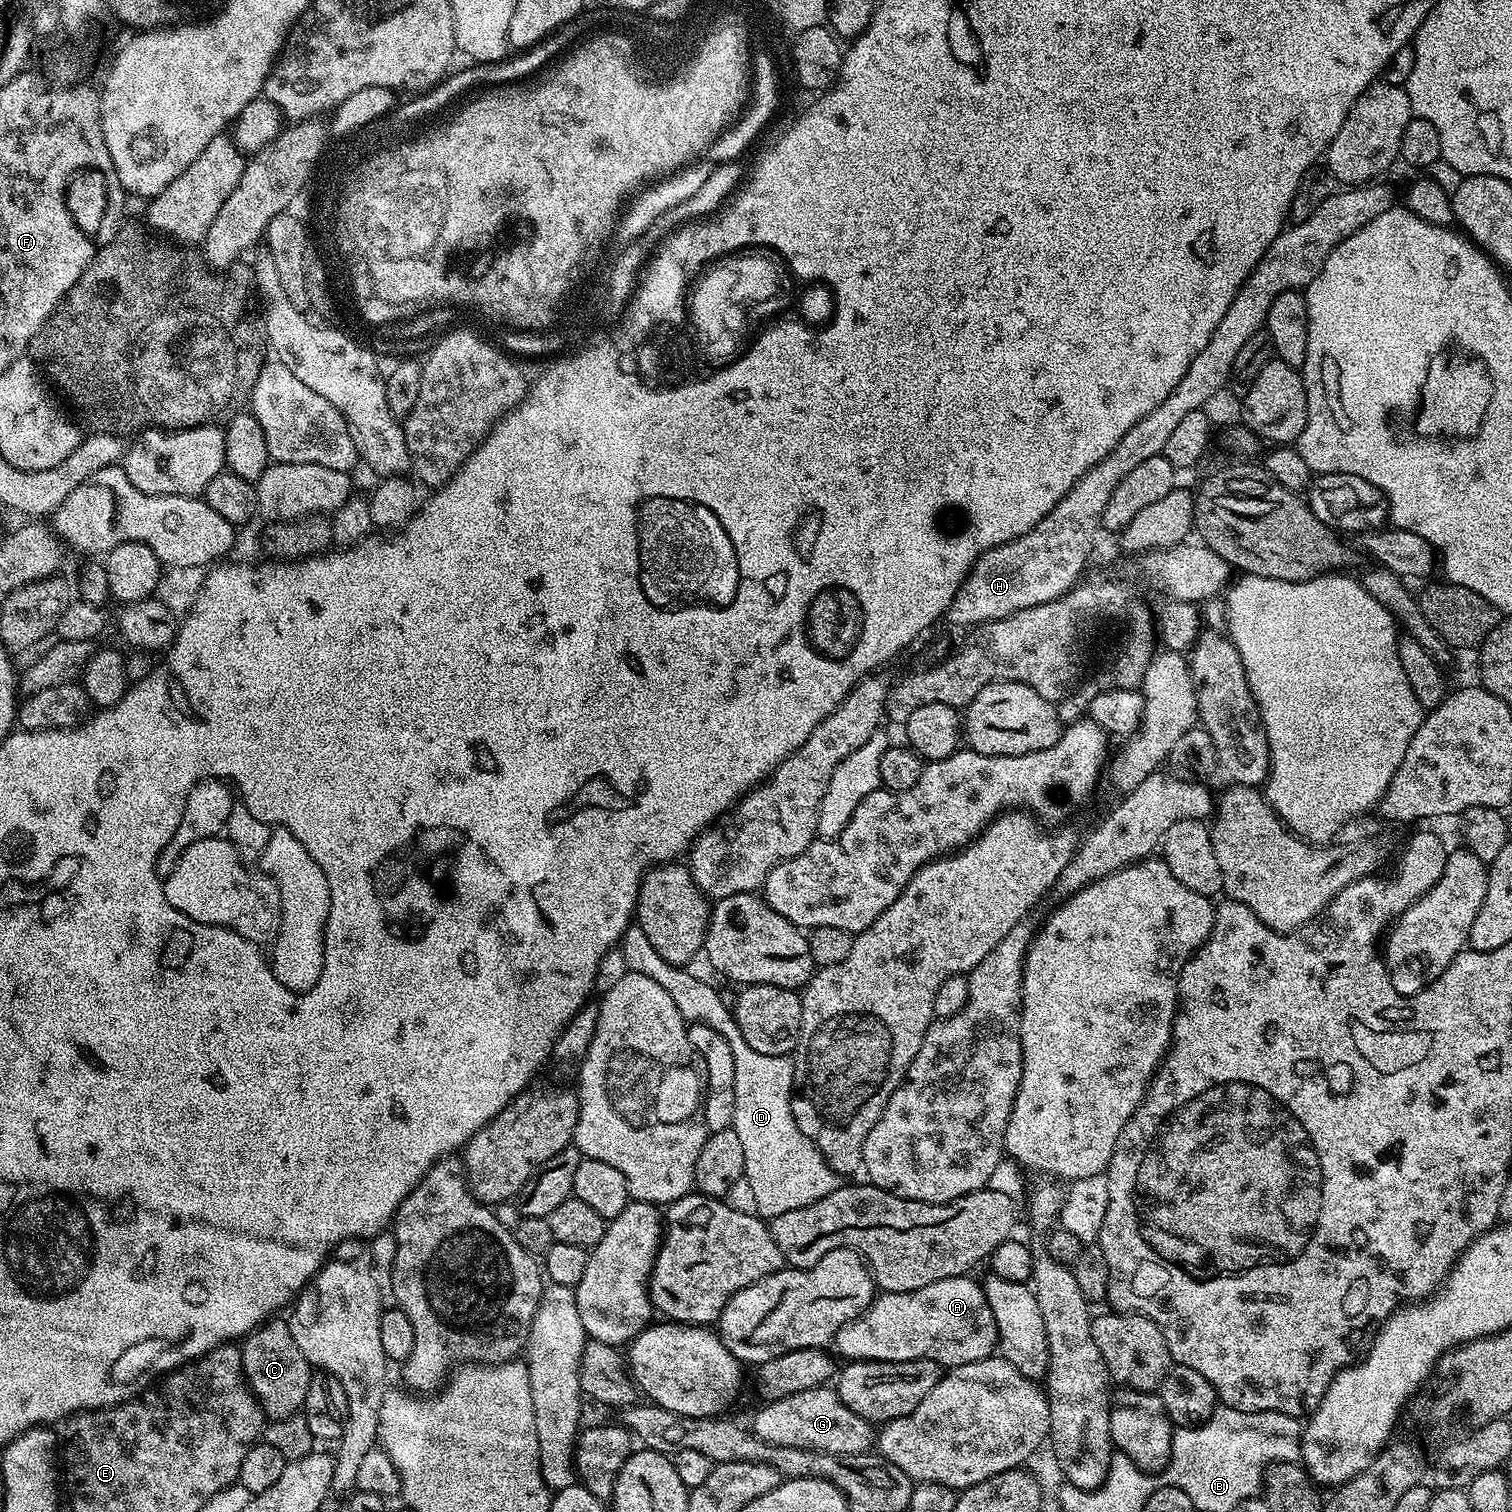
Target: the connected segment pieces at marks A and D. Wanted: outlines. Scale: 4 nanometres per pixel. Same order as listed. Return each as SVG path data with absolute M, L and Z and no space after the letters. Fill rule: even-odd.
M971 1275L942 1278L942 1282L930 1282L922 1290L909 1292L880 1292L872 1305L854 1322L838 1332L834 1341L837 1353L848 1362L857 1360L881 1360L882 1362L906 1362L907 1360L932 1360L945 1369L957 1368L970 1362L984 1360L997 1351L994 1314L986 1302L984 1285Z
M630 926L620 937L618 952L624 955L624 968L629 972L646 974L646 978L654 978L666 994L674 1001L674 1006L678 1006L678 1014L688 1024L705 1024L710 1026L710 1030L718 1030L726 1042L730 1042L730 1054L734 1054L734 1118L732 1119L733 1130L742 1141L742 1158L744 1159L744 1180L748 1184L748 1192L752 1195L751 1207L755 1209L761 1217L771 1218L778 1214L786 1214L788 1210L802 1210L802 1206L810 1206L818 1202L818 1198L826 1198L838 1187L838 1173L834 1171L824 1160L823 1154L798 1130L794 1122L792 1113L792 1098L794 1095L794 1085L792 1075L796 1069L793 1057L771 1056L770 1054L758 1054L742 1038L742 1030L738 1030L736 1018L731 1007L724 1005L724 1000L703 980L700 976L695 976L692 972L687 972L687 967L679 964L672 964L666 958L662 958L654 947L650 946L649 939L646 938L645 931L637 926Z

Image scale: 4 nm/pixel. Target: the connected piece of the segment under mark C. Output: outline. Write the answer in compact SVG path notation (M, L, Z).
M287 1319L267 1320L265 1324L249 1332L243 1337L240 1353L248 1387L252 1389L256 1401L260 1403L260 1409L269 1421L290 1418L303 1409L314 1369L306 1362L306 1358L302 1358L302 1350L298 1350L294 1334L290 1334Z

